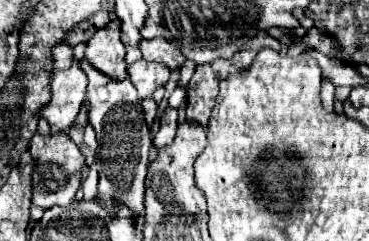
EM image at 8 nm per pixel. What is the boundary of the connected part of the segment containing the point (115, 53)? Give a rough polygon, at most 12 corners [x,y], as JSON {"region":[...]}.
{"region":[[113,19],[87,43],[85,59],[103,75],[127,77],[125,45]]}

